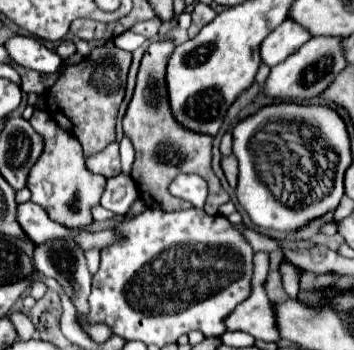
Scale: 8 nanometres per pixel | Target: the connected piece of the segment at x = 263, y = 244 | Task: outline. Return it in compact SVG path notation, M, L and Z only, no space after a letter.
M235 224L235 228L243 234L243 238L251 244L251 248L253 248L255 252L263 251L270 253L281 247L278 243L273 242L271 238L267 238L267 236L263 236L263 234L257 234L257 232L253 232L253 230L245 228L243 224Z

